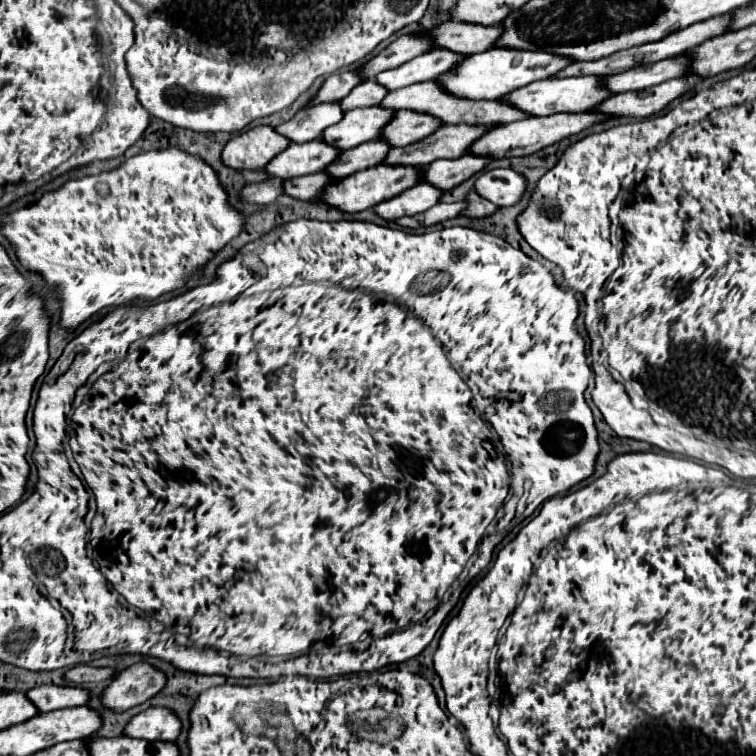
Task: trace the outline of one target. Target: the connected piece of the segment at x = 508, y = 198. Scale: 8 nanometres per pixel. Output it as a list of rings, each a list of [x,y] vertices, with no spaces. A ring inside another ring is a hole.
[[[496,168],[496,170],[488,170],[484,172],[476,184],[474,190],[488,202],[496,204],[496,206],[512,206],[516,204],[524,190],[526,190],[526,178],[514,170],[506,170],[506,168]]]

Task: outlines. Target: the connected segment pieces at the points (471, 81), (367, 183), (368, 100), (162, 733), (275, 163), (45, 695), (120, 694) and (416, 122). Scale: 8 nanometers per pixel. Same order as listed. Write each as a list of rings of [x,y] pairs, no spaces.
[[[486,50],[482,54],[472,54],[458,62],[452,70],[442,72],[436,82],[438,86],[462,100],[496,100],[500,94],[508,94],[508,90],[516,90],[516,86],[526,86],[528,82],[544,80],[568,66],[572,60],[556,58],[554,54],[544,52],[526,52],[526,50]]]
[[[374,166],[374,168],[368,168],[368,170],[360,170],[358,174],[350,174],[346,178],[342,178],[340,182],[334,182],[330,186],[326,186],[326,190],[316,198],[336,210],[342,210],[342,212],[348,212],[348,214],[356,214],[356,212],[362,212],[362,210],[368,210],[368,208],[374,208],[376,204],[388,200],[388,198],[394,198],[398,194],[402,194],[404,190],[416,186],[418,182],[422,182],[420,178],[420,172],[418,168],[412,168],[412,166]]]
[[[364,80],[356,88],[352,88],[352,92],[346,98],[340,100],[340,108],[342,108],[342,112],[348,112],[354,108],[378,106],[380,98],[384,98],[384,94],[388,94],[388,90],[384,86],[380,86],[376,80]]]
[[[148,708],[136,714],[124,728],[124,736],[148,742],[174,742],[180,734],[180,720],[168,708]]]
[[[312,140],[306,144],[290,144],[284,152],[264,166],[264,172],[272,178],[294,178],[304,174],[322,172],[340,150],[328,146],[324,140]]]
[[[36,686],[26,692],[26,698],[36,706],[38,714],[60,710],[60,708],[72,708],[72,706],[84,706],[88,700],[88,692],[80,690],[76,686]]]
[[[140,662],[124,670],[124,674],[118,674],[100,694],[100,702],[112,712],[124,712],[156,696],[164,684],[166,678],[162,672],[146,662]]]
[[[398,110],[392,120],[382,128],[380,138],[390,148],[402,148],[420,142],[436,128],[440,128],[440,122],[436,122],[436,118],[428,118],[428,114],[412,114],[410,110]]]

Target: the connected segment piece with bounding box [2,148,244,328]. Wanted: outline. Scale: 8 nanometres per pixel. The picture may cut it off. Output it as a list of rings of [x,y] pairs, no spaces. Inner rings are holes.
[[[176,148],[142,152],[114,172],[70,180],[56,192],[44,194],[34,206],[6,216],[8,222],[10,216],[16,218],[16,224],[10,224],[10,228],[8,224],[2,224],[2,234],[20,254],[24,252],[24,260],[20,262],[28,270],[38,272],[48,284],[60,288],[62,326],[66,328],[80,326],[102,308],[122,306],[134,298],[154,300],[160,294],[184,286],[190,274],[200,270],[244,228],[244,216],[226,204],[226,192],[220,186],[216,172],[200,162],[200,158],[192,158]],[[152,198],[156,204],[150,206]]]

